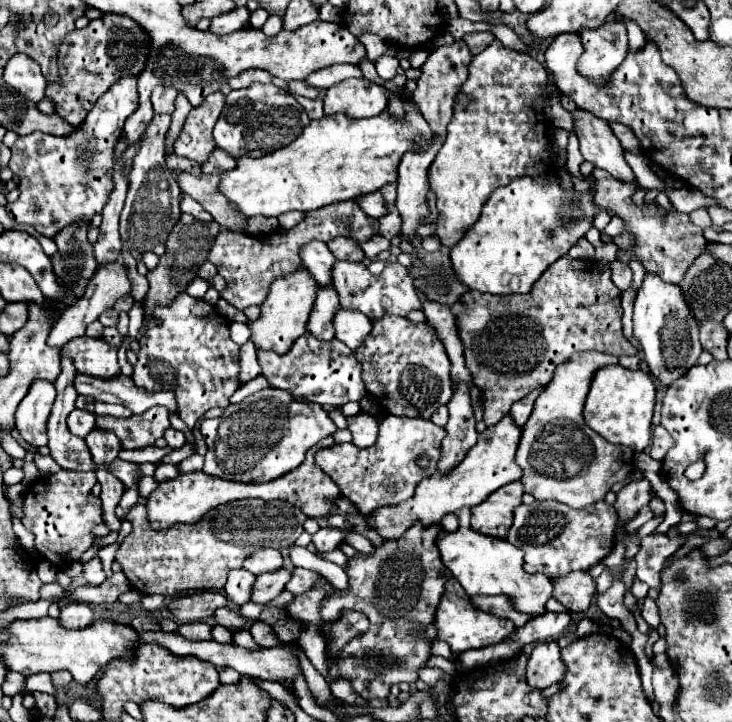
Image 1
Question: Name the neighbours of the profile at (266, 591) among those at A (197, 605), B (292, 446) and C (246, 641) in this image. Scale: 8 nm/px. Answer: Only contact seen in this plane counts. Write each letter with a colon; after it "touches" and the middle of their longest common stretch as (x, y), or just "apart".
A: apart
B: apart
C: apart

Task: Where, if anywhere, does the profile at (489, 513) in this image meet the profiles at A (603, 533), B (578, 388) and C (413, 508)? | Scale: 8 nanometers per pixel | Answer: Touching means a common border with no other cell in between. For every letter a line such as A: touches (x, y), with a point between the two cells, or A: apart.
A: touches (512, 519)
B: touches (522, 485)
C: touches (495, 490)

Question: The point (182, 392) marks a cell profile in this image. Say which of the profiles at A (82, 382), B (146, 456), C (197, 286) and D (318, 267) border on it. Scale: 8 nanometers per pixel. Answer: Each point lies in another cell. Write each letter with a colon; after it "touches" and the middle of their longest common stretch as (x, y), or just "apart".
A: touches (158, 390)
B: apart
C: touches (193, 296)
D: apart

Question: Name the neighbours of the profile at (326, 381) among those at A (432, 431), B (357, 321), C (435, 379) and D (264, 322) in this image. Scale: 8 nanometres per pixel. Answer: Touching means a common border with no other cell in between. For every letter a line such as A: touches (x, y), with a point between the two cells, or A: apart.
A: apart
B: touches (343, 343)
C: touches (361, 372)
D: touches (286, 352)

